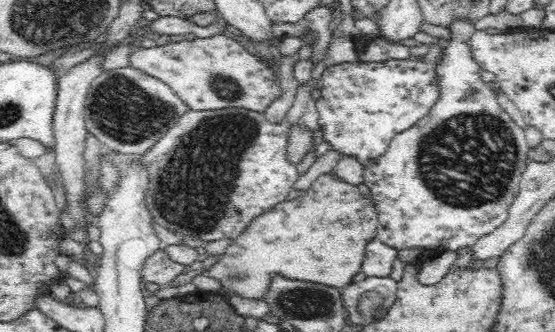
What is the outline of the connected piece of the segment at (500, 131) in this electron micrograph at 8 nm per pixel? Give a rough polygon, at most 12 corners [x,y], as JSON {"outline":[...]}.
{"outline":[[450,25],[438,100],[363,170],[426,258],[506,218],[531,149]]}

